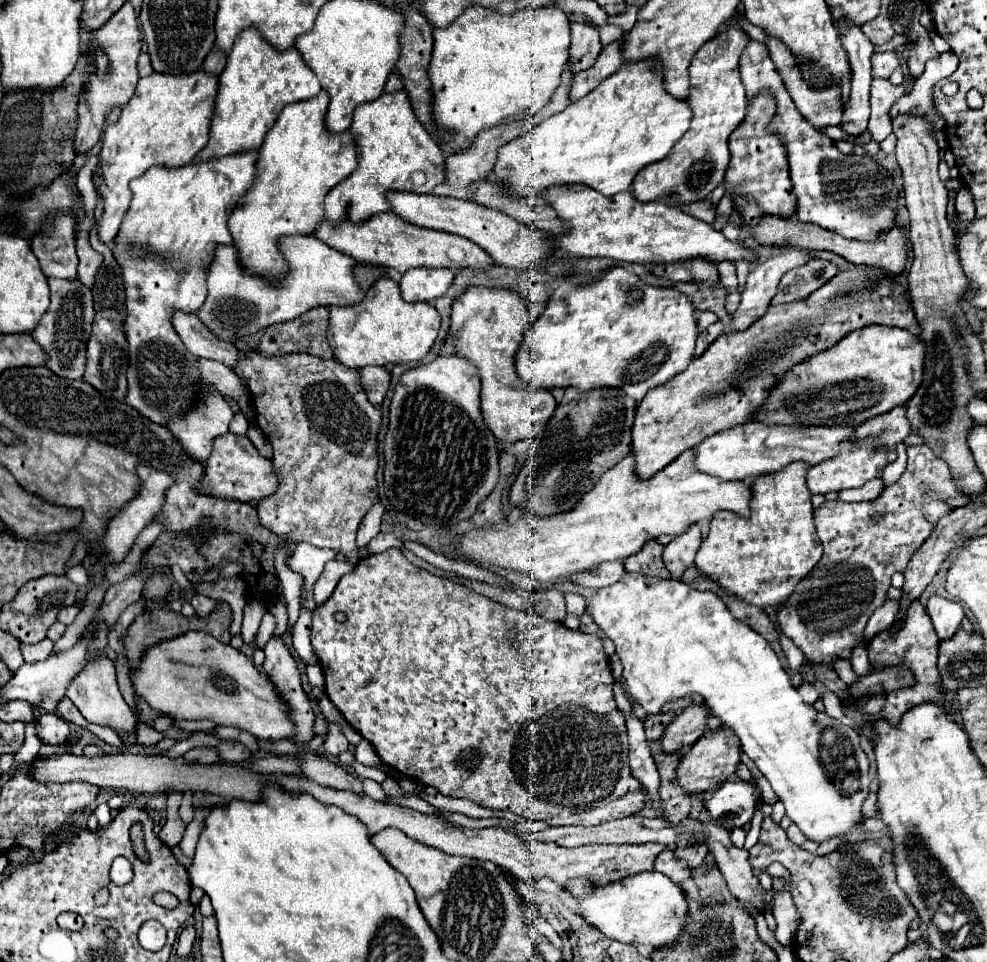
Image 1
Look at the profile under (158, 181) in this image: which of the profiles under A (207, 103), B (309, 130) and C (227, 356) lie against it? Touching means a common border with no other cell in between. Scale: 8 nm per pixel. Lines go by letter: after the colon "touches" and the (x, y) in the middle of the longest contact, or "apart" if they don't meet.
A: touches (132, 191)
B: touches (241, 197)
C: touches (177, 332)

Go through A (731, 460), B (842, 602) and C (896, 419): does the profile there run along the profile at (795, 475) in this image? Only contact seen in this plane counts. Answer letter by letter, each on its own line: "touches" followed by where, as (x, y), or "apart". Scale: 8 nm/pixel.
A: touches (782, 467)
B: touches (817, 562)
C: touches (806, 482)

